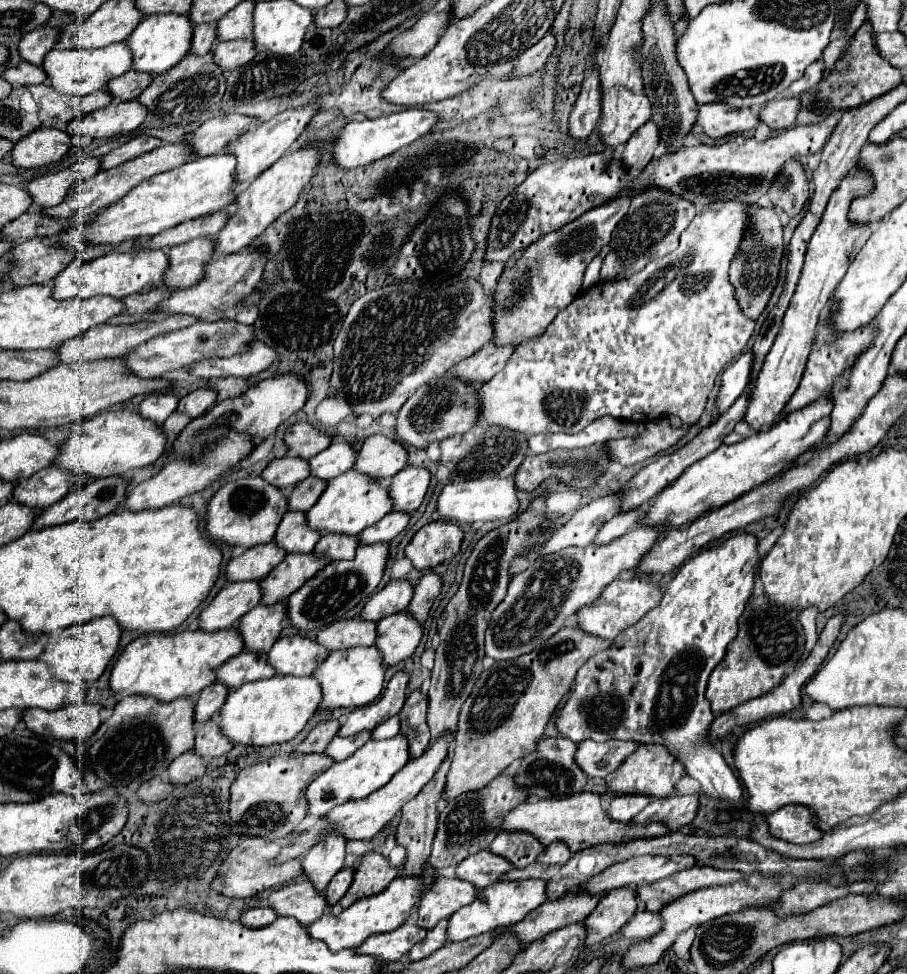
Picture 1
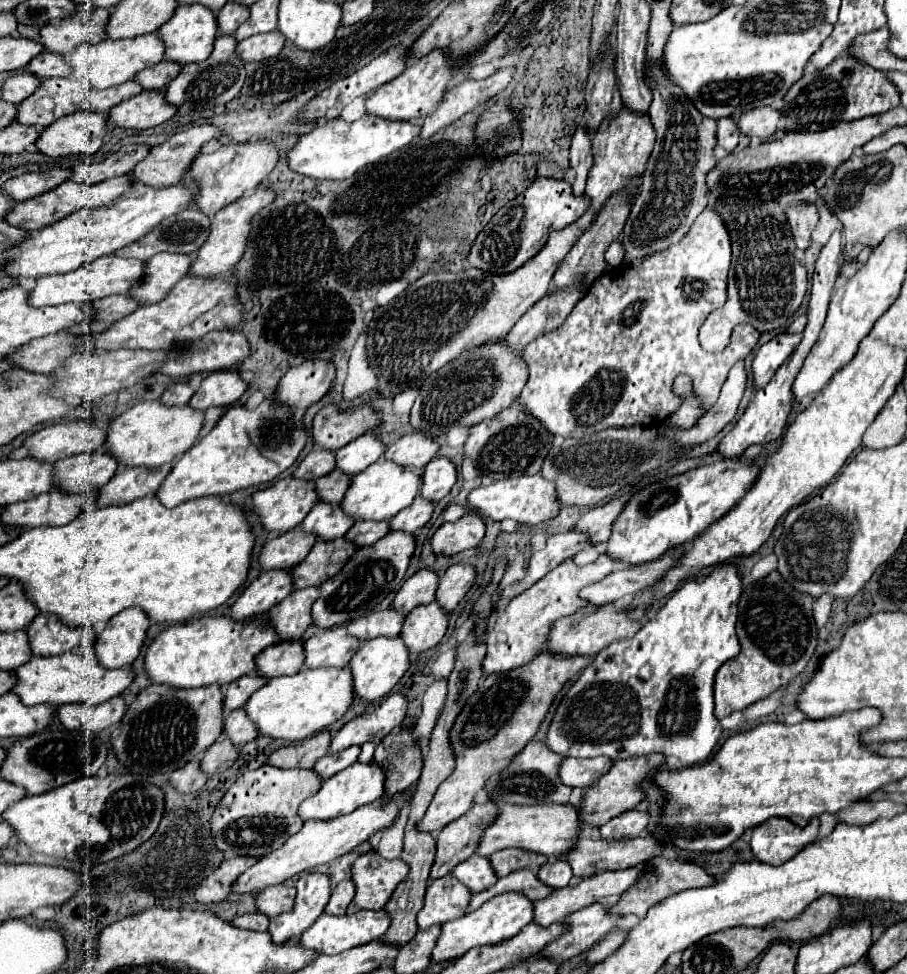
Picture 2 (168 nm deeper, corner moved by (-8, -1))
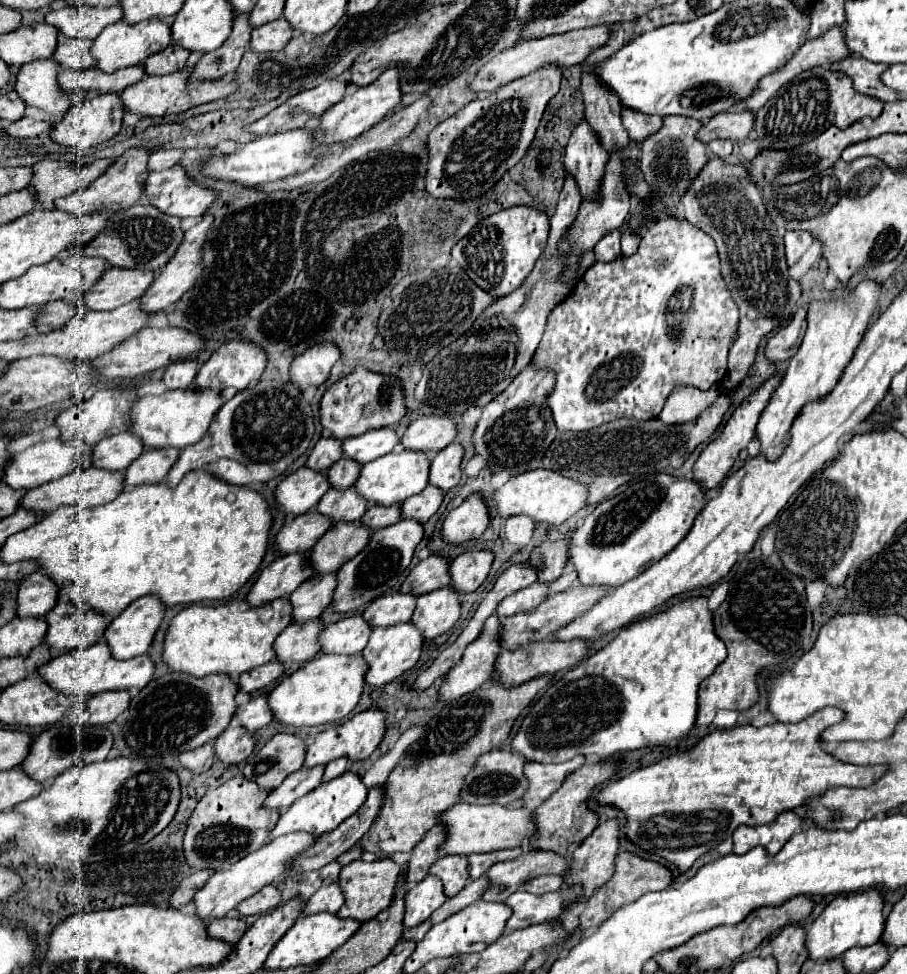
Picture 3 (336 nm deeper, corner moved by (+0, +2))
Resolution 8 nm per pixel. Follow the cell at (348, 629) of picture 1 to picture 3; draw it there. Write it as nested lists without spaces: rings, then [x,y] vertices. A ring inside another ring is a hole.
[[[387,593],[377,601],[369,603],[369,607],[363,611],[363,619],[371,627],[391,627],[395,623],[411,621],[415,601],[415,593]]]

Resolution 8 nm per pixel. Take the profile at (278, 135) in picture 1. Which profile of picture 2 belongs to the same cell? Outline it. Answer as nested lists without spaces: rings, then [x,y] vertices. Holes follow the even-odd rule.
[[[259,138],[255,142],[241,142],[241,144],[229,142],[223,144],[213,154],[197,156],[197,164],[193,164],[193,170],[189,174],[191,178],[201,180],[201,192],[197,194],[199,210],[213,216],[223,206],[235,202],[245,194],[255,192],[261,180],[273,172],[277,162],[279,162],[279,150],[267,138]]]

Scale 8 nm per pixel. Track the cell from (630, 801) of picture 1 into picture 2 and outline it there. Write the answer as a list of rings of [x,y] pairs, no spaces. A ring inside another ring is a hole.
[[[627,810],[607,824],[601,826],[601,836],[605,840],[617,840],[617,838],[633,838],[639,836],[649,822],[649,812],[641,810]]]

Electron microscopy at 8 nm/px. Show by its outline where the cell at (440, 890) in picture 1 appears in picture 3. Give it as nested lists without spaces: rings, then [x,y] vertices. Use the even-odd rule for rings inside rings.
[[[425,877],[421,883],[413,885],[405,893],[405,917],[403,927],[411,929],[427,921],[427,917],[445,903],[445,893],[437,877]]]

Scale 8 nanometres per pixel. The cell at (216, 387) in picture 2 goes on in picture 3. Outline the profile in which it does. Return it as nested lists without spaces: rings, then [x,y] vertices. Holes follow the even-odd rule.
[[[229,339],[211,353],[209,361],[205,361],[201,365],[201,369],[195,377],[195,383],[201,389],[211,387],[211,389],[223,391],[225,387],[235,387],[237,391],[243,391],[249,383],[259,381],[261,373],[265,371],[265,365],[267,365],[267,353],[259,343],[245,341],[245,339]]]

